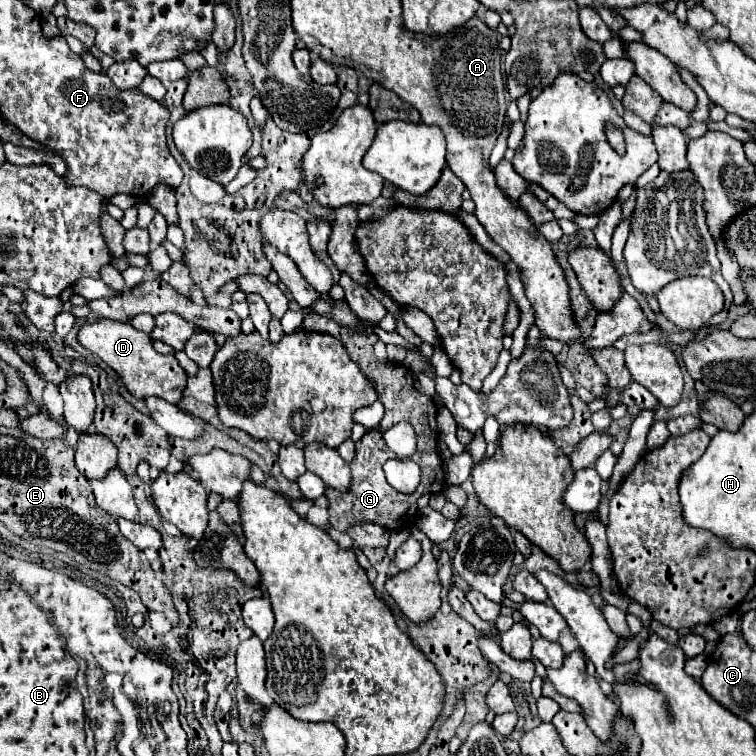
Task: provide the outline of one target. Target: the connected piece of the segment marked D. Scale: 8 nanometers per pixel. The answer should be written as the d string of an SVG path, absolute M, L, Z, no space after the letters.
M96 320L88 322L80 328L78 340L84 348L88 348L92 354L100 356L124 382L128 392L138 398L146 400L148 396L164 398L170 404L178 404L182 400L182 392L186 388L186 372L180 368L178 360L168 354L158 354L152 348L150 336L146 332L136 330L128 322L116 322L116 320Z

